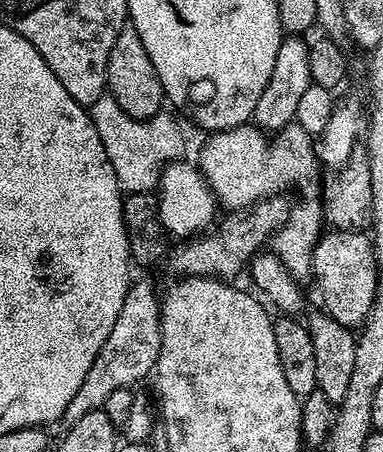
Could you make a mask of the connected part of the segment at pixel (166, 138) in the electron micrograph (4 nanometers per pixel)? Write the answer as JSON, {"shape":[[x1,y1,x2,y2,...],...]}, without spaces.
{"shape":[[110,95,99,97,97,103,90,105,89,112,93,127,97,127,97,135,101,135,101,147,105,147,107,161,113,167,117,183,124,194,152,192,158,186,163,166,180,160,184,156,183,137,177,130,171,129,171,121,166,115,151,117,147,121,138,121,125,115,125,111,121,111,121,107]]}

